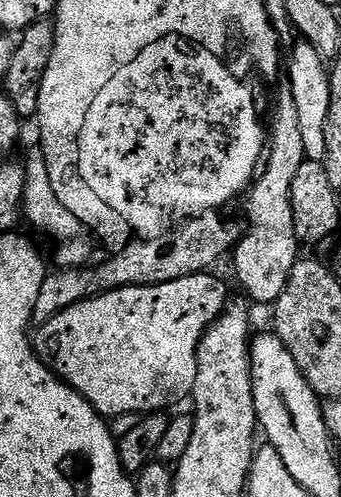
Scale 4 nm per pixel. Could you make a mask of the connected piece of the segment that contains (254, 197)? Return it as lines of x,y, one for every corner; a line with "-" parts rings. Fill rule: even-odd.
288,89
279,90
274,107
274,121
270,125
270,155
245,196
246,219
250,224
245,224
241,238
232,251
238,283
258,303
272,305
277,301
288,285
292,269
299,261
300,244
294,228
290,190
300,165
305,162
307,158
300,134
296,101

